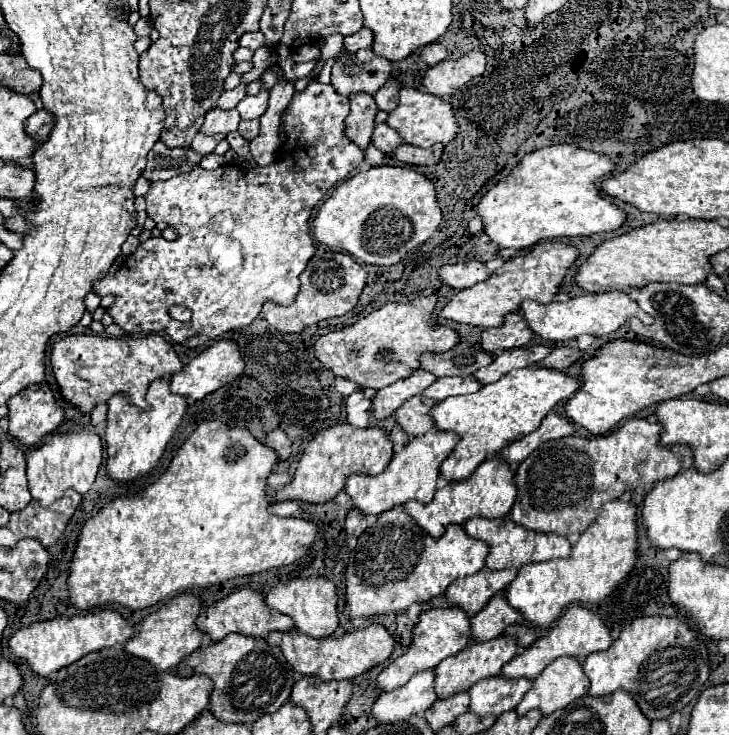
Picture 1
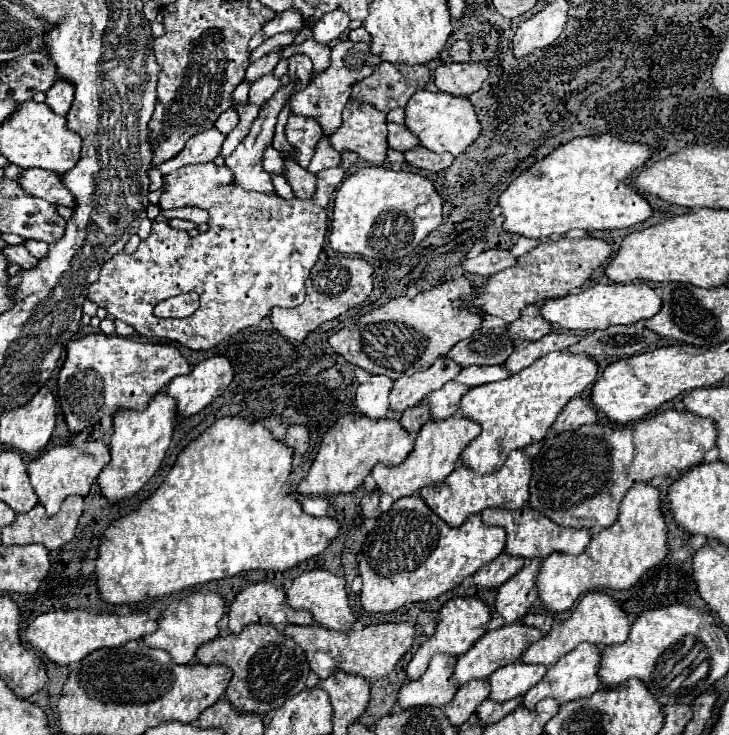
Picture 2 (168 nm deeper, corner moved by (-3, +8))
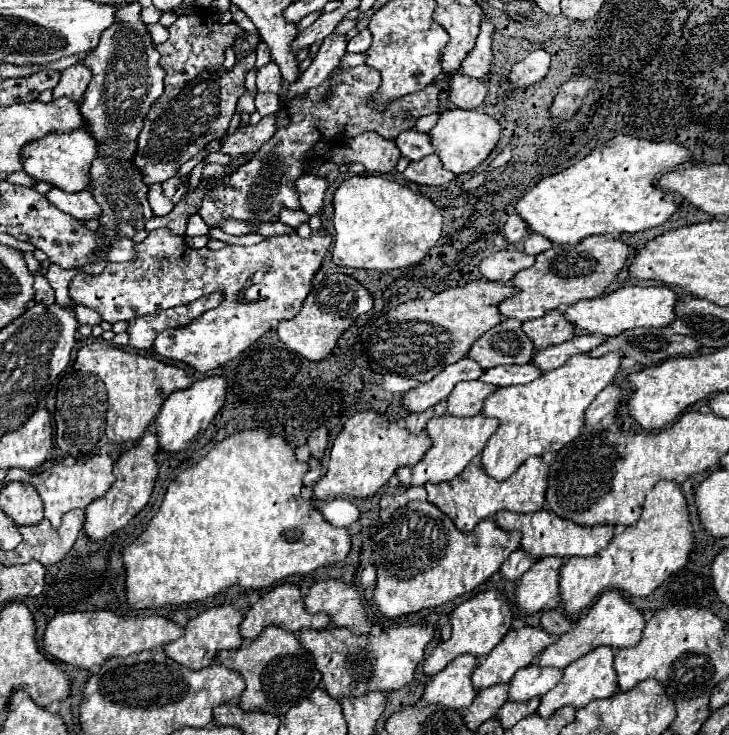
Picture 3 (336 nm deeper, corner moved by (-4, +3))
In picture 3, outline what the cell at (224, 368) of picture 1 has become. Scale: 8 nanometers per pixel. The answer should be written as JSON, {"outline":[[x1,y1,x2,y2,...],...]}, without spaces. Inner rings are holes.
{"outline":[[212,376,206,380,194,382,188,390,172,392,172,396,168,396,162,410,156,416,158,448,166,454,184,450,192,440,196,440,208,428,208,424,214,420,214,416,222,408,224,398,226,398,226,382,220,376]]}

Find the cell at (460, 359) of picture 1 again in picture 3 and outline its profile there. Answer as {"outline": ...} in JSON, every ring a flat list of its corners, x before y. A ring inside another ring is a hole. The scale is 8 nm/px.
{"outline":[[502,320,488,330,468,352,468,358,476,360,484,370,502,364,528,364,536,348,532,340,522,332,520,320]]}

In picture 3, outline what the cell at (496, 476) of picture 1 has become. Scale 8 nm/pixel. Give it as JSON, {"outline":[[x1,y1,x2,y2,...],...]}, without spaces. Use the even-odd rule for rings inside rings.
{"outline":[[528,458,518,472,504,480,498,482,490,478,480,460,472,460,464,472,448,482,440,484,426,484,424,488,428,490,428,502,438,506,448,518,454,520,454,524,462,532,470,532,480,520,492,518,498,510,510,510,510,512,538,512,544,506,544,496,548,488,548,466,542,458]]}

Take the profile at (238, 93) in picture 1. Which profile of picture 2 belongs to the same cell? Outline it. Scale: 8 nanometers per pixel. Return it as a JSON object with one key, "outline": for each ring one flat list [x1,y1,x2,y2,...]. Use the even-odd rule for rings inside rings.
{"outline":[[277,51,267,53,265,57,261,57,259,61,251,63,251,65,247,67,247,73,245,73,245,79,243,79,243,81,245,81,245,83,255,83,259,77,263,77,263,75,271,73,271,71,273,71,273,67,277,65,277,61,279,61]]}

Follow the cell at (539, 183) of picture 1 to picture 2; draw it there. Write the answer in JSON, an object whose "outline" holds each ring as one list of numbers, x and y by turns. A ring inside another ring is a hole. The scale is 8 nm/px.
{"outline":[[613,135,575,137,559,145,513,179,499,195,497,205,505,217,503,229,531,239,549,239,571,229,623,229,645,221,651,215,651,207,633,191,629,179,649,155,647,145,625,143]]}

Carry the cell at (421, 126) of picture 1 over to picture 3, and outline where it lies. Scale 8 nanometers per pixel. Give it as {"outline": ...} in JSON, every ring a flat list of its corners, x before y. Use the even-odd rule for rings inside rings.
{"outline":[[454,108,454,110,442,112,442,116,440,116,438,124,432,128,430,136,432,136,432,144,436,146,436,154,440,156,444,168,458,176,458,174,472,172,488,158,488,154,496,148,496,144,500,140,500,124,492,116,488,116,480,110]]}

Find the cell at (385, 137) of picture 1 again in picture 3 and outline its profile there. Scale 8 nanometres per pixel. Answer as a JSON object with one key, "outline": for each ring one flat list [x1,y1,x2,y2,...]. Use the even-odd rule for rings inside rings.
{"outline":[[408,130,408,132,402,132,398,138,396,138,396,146,398,150,402,152,404,158,408,160,422,160,424,156,428,154,434,154,436,150,432,148,432,138,428,134,422,134,422,132,416,132,416,130]]}

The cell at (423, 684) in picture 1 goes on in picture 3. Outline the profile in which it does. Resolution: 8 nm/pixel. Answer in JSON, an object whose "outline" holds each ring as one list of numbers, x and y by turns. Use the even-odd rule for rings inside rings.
{"outline":[[472,654,458,656,442,672,432,676,432,680,426,684,424,700,430,704,444,704,446,708,456,710,468,708,478,694,470,680,478,662,480,660]]}

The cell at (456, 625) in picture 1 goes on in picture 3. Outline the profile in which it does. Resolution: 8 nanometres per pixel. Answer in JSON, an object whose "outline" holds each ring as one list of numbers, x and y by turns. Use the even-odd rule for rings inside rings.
{"outline":[[486,590,486,592,478,592,476,596,472,596,470,600,462,602,454,612,452,612,452,638,446,642,440,642,434,652,426,658,424,662,424,672,428,676,434,676,436,672,444,670,444,666,448,666,454,656,462,656,462,654,474,654,478,658,484,658,492,652,492,648,506,636,506,632,512,628,512,604,510,600,498,592,498,590]]}

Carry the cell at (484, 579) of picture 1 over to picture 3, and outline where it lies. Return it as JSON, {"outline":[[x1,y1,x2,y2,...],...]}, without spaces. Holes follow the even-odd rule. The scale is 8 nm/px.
{"outline":[[516,550,514,554,510,554,510,558,502,564,500,568,500,574,506,578,506,580,518,580,524,572,528,572,532,568,532,564,536,562,534,556,522,552,522,550]]}

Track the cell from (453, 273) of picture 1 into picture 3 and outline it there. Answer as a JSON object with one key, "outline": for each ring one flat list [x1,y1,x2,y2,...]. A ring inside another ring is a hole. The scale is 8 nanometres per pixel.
{"outline":[[510,248,502,252,494,252,480,264,480,272,486,280,498,280,498,282,508,282,512,280,520,270,530,268,536,262,536,256,530,256,522,250]]}

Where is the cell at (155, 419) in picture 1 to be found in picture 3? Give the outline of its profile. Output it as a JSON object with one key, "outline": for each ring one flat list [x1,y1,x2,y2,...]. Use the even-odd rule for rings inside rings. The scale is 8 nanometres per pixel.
{"outline":[[148,430,142,440,138,440,138,446,124,452,118,462,114,464,114,476,116,482,112,484,112,488,106,492,106,496,94,500,88,508,86,508,86,516,84,516,84,534,90,540,104,540,110,534,118,532,120,528,124,528,150,500,156,476,158,476,158,462,156,462,156,452,158,452,158,440,156,434,152,430]]}

